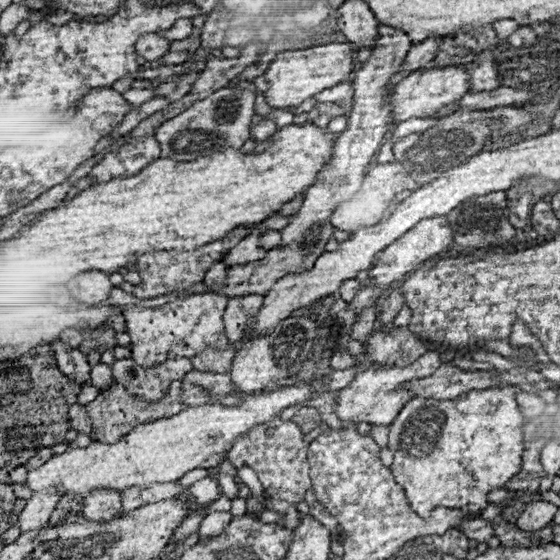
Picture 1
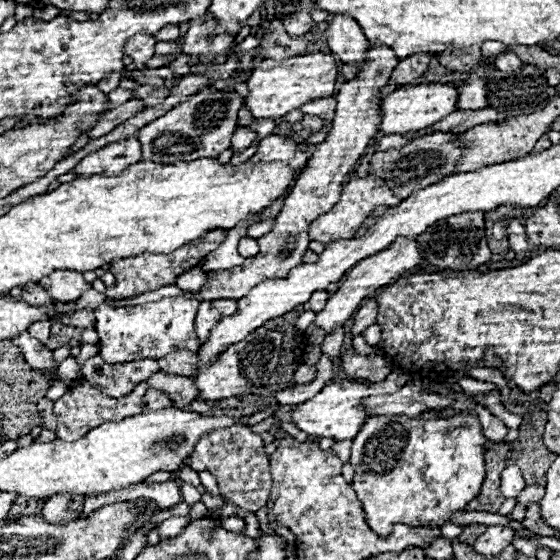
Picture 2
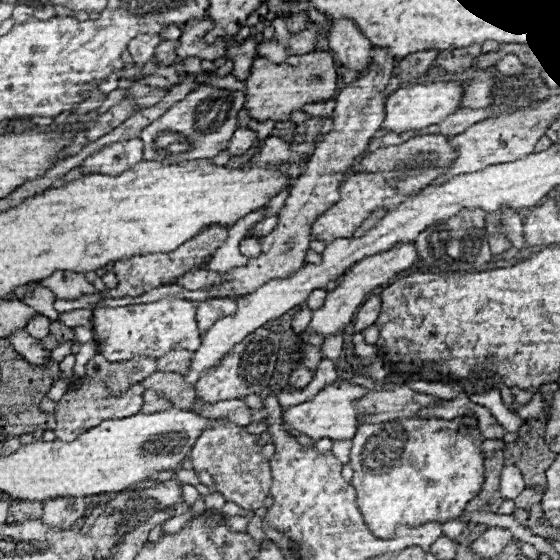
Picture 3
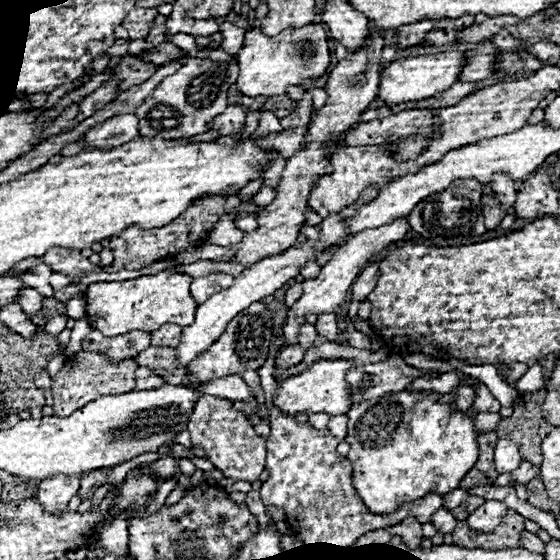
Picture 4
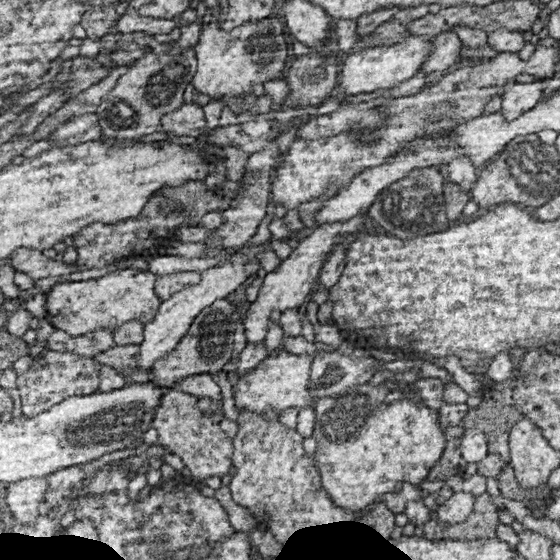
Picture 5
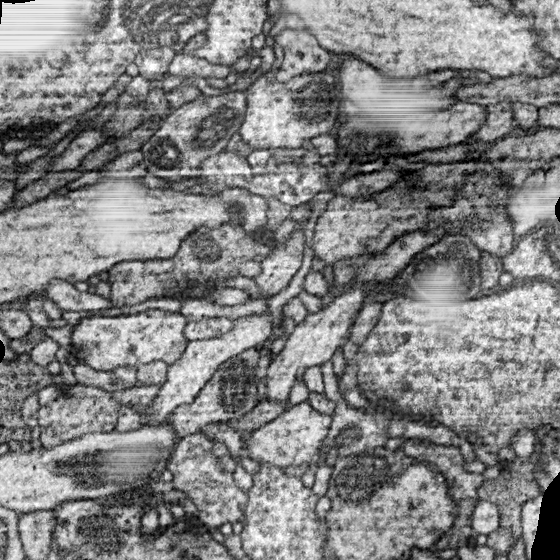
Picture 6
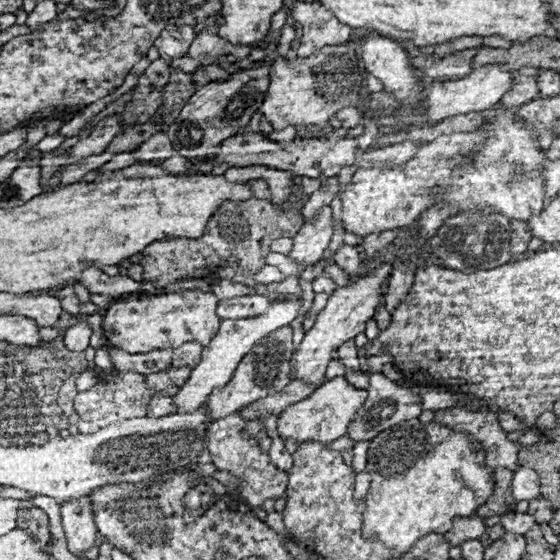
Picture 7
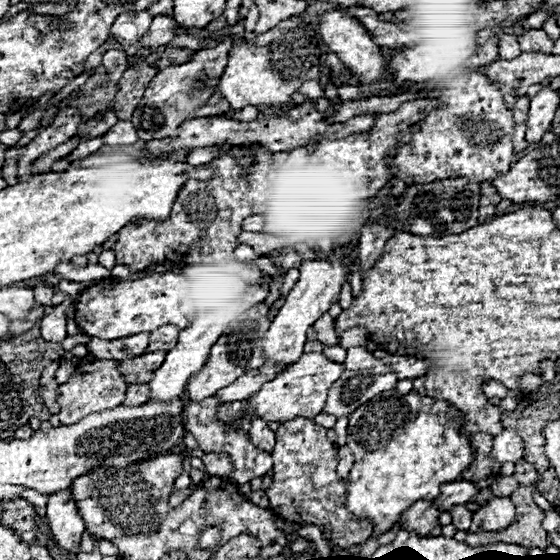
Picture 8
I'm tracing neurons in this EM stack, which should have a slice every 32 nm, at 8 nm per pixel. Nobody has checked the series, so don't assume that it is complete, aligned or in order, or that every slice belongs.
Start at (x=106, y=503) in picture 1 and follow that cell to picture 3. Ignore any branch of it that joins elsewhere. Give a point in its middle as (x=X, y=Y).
(x=62, y=513)

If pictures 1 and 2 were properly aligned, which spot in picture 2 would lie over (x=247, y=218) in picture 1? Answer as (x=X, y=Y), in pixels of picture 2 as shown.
(x=223, y=225)

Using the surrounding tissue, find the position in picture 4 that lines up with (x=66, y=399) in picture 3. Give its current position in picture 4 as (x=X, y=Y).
(x=62, y=375)

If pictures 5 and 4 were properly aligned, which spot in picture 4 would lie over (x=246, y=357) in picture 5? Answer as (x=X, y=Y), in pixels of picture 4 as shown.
(x=280, y=361)

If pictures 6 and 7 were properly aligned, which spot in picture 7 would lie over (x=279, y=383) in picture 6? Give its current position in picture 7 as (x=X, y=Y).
(x=314, y=358)

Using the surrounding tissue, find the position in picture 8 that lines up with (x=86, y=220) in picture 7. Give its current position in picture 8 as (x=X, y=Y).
(x=54, y=211)

